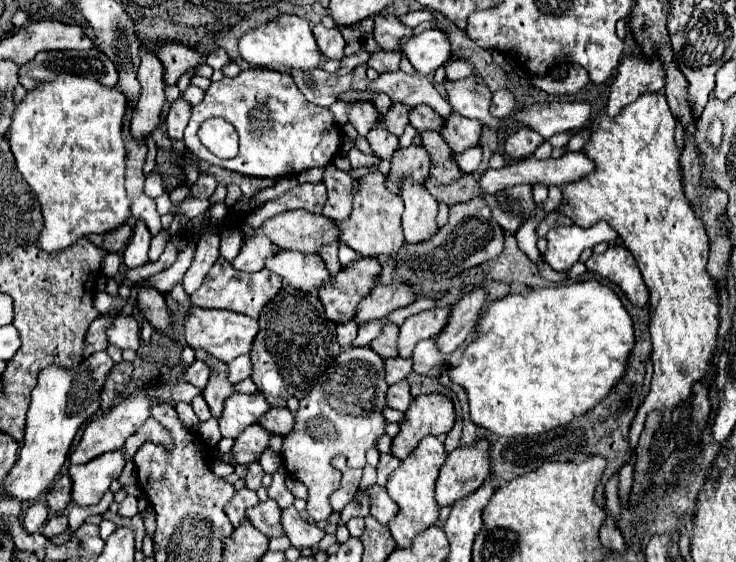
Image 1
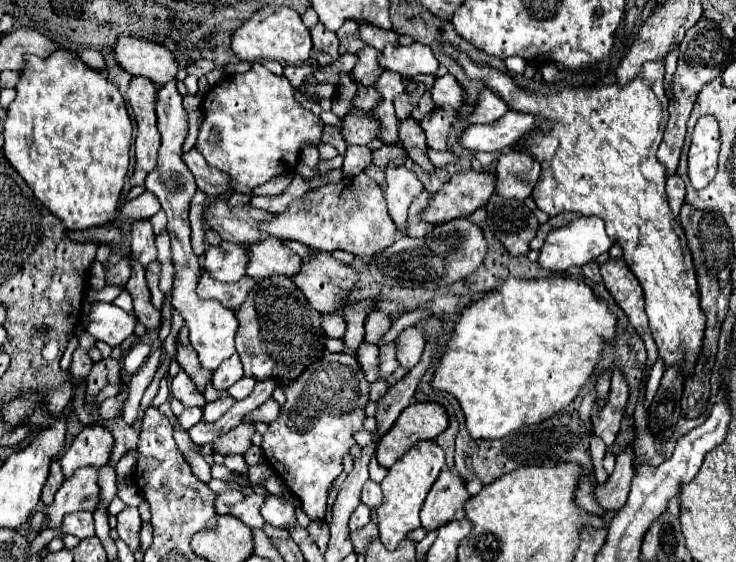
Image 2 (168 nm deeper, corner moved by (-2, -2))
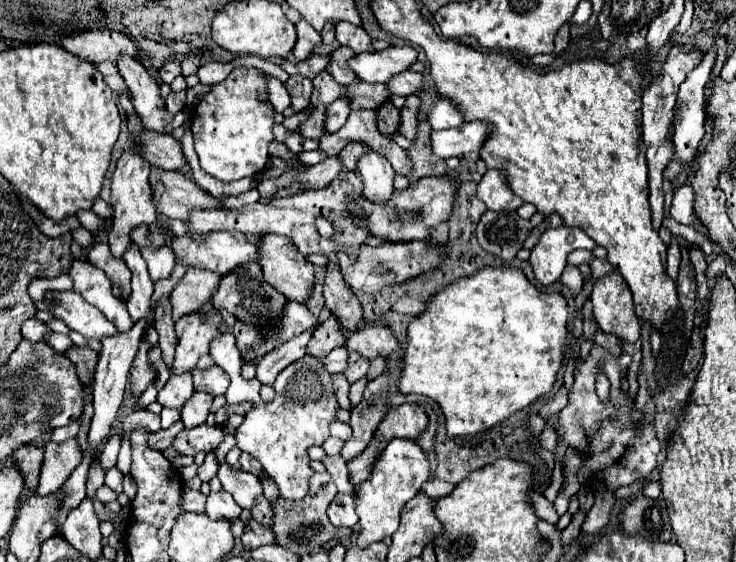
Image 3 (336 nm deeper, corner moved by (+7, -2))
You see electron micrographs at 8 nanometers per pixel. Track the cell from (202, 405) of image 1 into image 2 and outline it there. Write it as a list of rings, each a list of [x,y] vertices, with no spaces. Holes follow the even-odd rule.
[[[185,408],[183,414],[179,416],[179,424],[183,430],[189,430],[197,422],[201,422],[201,408]]]

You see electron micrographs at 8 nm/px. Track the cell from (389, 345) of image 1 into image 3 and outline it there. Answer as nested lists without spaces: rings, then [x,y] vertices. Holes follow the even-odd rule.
[[[328,262],[328,276],[326,276],[326,284],[324,284],[324,300],[326,300],[326,308],[336,318],[340,318],[342,328],[356,330],[362,324],[364,310],[362,310],[358,298],[342,280],[340,270],[336,270],[334,264],[330,264],[330,262]]]

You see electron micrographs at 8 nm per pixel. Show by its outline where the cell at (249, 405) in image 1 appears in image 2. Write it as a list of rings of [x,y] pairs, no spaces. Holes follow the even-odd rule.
[[[221,396],[221,398],[215,400],[215,402],[207,402],[207,404],[203,406],[203,420],[205,420],[205,422],[215,422],[215,420],[219,420],[219,418],[231,408],[233,402],[235,402],[235,398],[231,398],[231,396]]]

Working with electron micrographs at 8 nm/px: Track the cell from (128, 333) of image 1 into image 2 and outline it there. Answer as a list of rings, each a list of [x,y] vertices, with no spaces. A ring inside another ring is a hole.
[[[93,302],[89,318],[87,332],[95,340],[101,340],[109,346],[119,346],[125,338],[129,338],[137,322],[133,314],[127,314],[125,310],[107,302]]]

